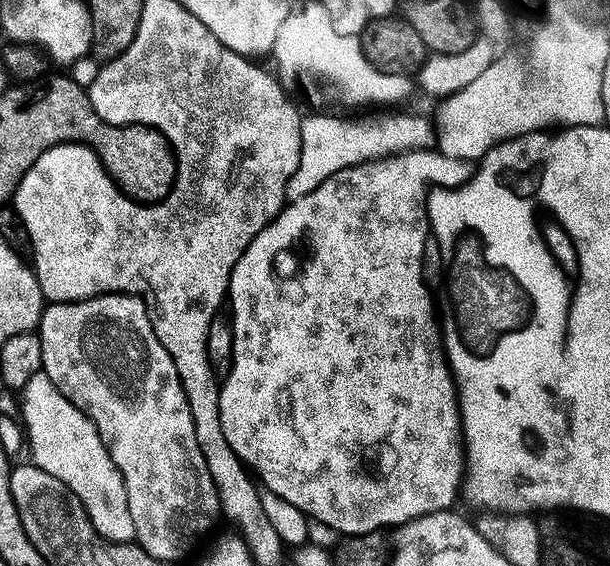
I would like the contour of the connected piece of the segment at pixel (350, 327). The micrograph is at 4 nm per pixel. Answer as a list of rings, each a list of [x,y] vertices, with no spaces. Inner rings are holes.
[[[428,149],[428,150],[426,150],[426,151],[405,151],[405,152],[403,152],[403,154],[402,154],[402,155],[384,155],[384,156],[383,156],[383,158],[381,158],[381,159],[371,159],[371,160],[370,160],[370,161],[369,161],[369,162],[368,162],[368,163],[358,163],[358,164],[357,164],[357,165],[353,165],[353,166],[352,166],[352,167],[346,167],[346,168],[345,168],[345,169],[341,169],[341,170],[340,170],[340,171],[338,171],[338,172],[337,172],[337,173],[333,173],[333,174],[332,174],[332,175],[331,175],[331,176],[330,176],[330,177],[329,177],[329,178],[328,178],[328,179],[326,179],[326,180],[325,180],[325,181],[321,181],[321,185],[317,185],[317,189],[313,189],[313,193],[307,193],[307,199],[303,199],[303,203],[295,203],[295,209],[293,209],[293,213],[299,213],[299,219],[301,219],[301,223],[305,223],[305,225],[307,225],[307,231],[309,231],[309,235],[305,235],[305,237],[303,237],[303,243],[295,243],[295,245],[293,245],[293,247],[285,247],[285,249],[283,249],[283,247],[281,247],[281,249],[279,249],[279,251],[277,251],[277,253],[275,253],[275,257],[273,257],[273,259],[271,259],[271,230],[269,230],[269,228],[268,228],[268,227],[266,227],[266,228],[265,228],[265,229],[261,229],[261,233],[257,233],[257,237],[253,237],[253,241],[252,241],[252,242],[251,242],[251,244],[250,244],[250,245],[249,245],[249,246],[247,246],[247,248],[245,248],[245,249],[244,249],[244,250],[243,250],[243,255],[242,255],[242,257],[240,257],[240,258],[239,258],[239,260],[238,260],[238,261],[237,261],[237,265],[236,265],[236,266],[235,266],[235,268],[234,268],[234,269],[233,269],[233,273],[232,273],[232,274],[231,274],[231,285],[230,285],[230,288],[229,288],[229,307],[230,307],[230,303],[231,303],[231,311],[230,311],[230,310],[229,310],[229,318],[230,318],[230,320],[231,320],[231,332],[232,332],[232,333],[233,333],[233,357],[232,357],[232,358],[231,358],[231,368],[230,368],[230,369],[229,369],[229,373],[228,373],[228,374],[227,374],[227,376],[225,376],[225,378],[224,378],[224,379],[223,379],[223,380],[222,380],[222,383],[221,383],[221,386],[220,386],[220,388],[219,388],[219,412],[220,412],[220,413],[221,413],[221,429],[225,429],[225,441],[229,441],[229,445],[230,445],[230,446],[231,446],[231,448],[232,448],[232,449],[233,449],[233,453],[237,453],[237,457],[238,457],[238,458],[239,458],[239,459],[240,459],[240,460],[241,460],[241,461],[242,461],[242,463],[244,463],[244,464],[245,464],[245,466],[247,466],[247,468],[248,468],[248,469],[250,469],[250,470],[251,470],[251,471],[252,471],[252,472],[253,472],[253,475],[254,475],[254,478],[255,478],[255,479],[256,479],[256,480],[258,480],[258,482],[259,482],[259,483],[260,483],[260,484],[262,484],[262,486],[263,486],[263,487],[264,487],[264,488],[266,488],[266,490],[268,490],[268,491],[272,491],[272,492],[273,492],[273,493],[277,493],[277,497],[281,497],[281,498],[282,498],[282,499],[284,499],[284,500],[285,500],[285,501],[290,501],[290,503],[291,503],[291,504],[293,504],[293,505],[297,505],[297,509],[301,509],[301,510],[302,510],[302,511],[303,511],[303,513],[304,513],[304,515],[306,515],[306,516],[308,516],[308,517],[310,517],[310,518],[313,518],[313,519],[316,519],[316,520],[317,520],[317,521],[325,521],[325,525],[333,525],[333,529],[337,529],[337,530],[338,530],[338,531],[339,531],[339,534],[340,534],[340,536],[343,536],[343,537],[350,537],[350,536],[352,536],[352,535],[364,535],[364,534],[365,534],[365,533],[369,533],[369,532],[370,532],[370,531],[383,531],[383,530],[384,530],[384,529],[394,529],[394,528],[396,528],[396,527],[398,527],[398,526],[399,526],[399,524],[401,524],[401,523],[408,523],[408,521],[410,521],[410,520],[411,520],[411,519],[416,519],[416,518],[417,518],[417,517],[421,517],[421,516],[422,516],[422,515],[428,515],[428,514],[429,514],[429,513],[433,513],[433,512],[434,512],[434,511],[446,511],[446,510],[448,510],[448,508],[450,508],[450,507],[451,507],[451,506],[452,506],[452,504],[454,504],[454,503],[451,503],[451,502],[453,502],[453,501],[454,501],[454,499],[457,499],[457,496],[458,496],[458,495],[459,495],[459,494],[460,494],[460,491],[461,491],[461,488],[462,488],[462,485],[463,485],[463,473],[464,473],[464,470],[465,470],[465,448],[464,448],[464,446],[463,446],[463,441],[462,441],[462,438],[461,438],[461,424],[460,424],[460,421],[459,421],[459,397],[458,397],[458,394],[457,394],[457,388],[456,388],[456,386],[455,386],[455,376],[454,376],[454,375],[452,375],[452,373],[451,373],[451,368],[450,368],[450,367],[448,367],[448,366],[447,366],[447,356],[446,356],[446,354],[445,354],[445,339],[442,339],[442,337],[441,337],[441,336],[439,336],[439,330],[440,330],[440,329],[441,329],[441,323],[440,323],[440,320],[439,320],[439,319],[438,319],[438,318],[436,318],[436,319],[434,319],[434,320],[433,320],[433,322],[431,322],[431,323],[423,323],[423,321],[421,321],[421,319],[429,319],[429,313],[437,313],[437,303],[435,303],[435,302],[434,302],[434,301],[433,301],[433,300],[431,300],[431,291],[430,291],[430,289],[429,289],[429,288],[427,288],[427,283],[426,283],[426,281],[425,281],[425,280],[423,280],[423,258],[425,258],[425,257],[426,257],[426,255],[427,255],[427,239],[428,239],[428,243],[429,243],[429,236],[430,236],[430,235],[431,235],[431,222],[430,222],[430,221],[429,221],[429,197],[430,197],[430,194],[431,194],[431,193],[433,193],[433,192],[434,192],[434,191],[435,191],[435,192],[436,192],[436,191],[438,191],[438,190],[444,190],[444,189],[457,189],[457,188],[458,188],[458,187],[459,187],[459,186],[461,186],[461,184],[463,184],[463,183],[464,183],[464,181],[465,181],[465,174],[464,174],[464,175],[463,175],[463,169],[465,169],[465,163],[464,163],[464,162],[463,162],[463,161],[461,161],[461,160],[454,160],[454,159],[453,159],[453,157],[447,157],[447,156],[443,156],[443,155],[442,155],[442,154],[441,154],[441,152],[440,152],[440,151],[439,151],[439,150],[438,150],[438,149]],[[337,237],[339,237],[339,269],[323,269],[323,271],[321,271],[321,273],[323,273],[323,275],[321,275],[321,277],[319,277],[319,279],[317,279],[317,275],[313,275],[313,273],[317,273],[317,269],[313,269],[313,251],[317,251],[317,245],[325,245],[325,247],[331,247],[331,245],[333,245],[333,247],[335,247],[335,245],[337,245]],[[287,263],[291,263],[291,271],[283,271],[283,267],[287,267]],[[283,275],[287,275],[287,283],[279,283],[279,279],[283,279]],[[387,319],[397,319],[397,321],[405,321],[405,323],[371,323],[371,321],[387,321]]]

